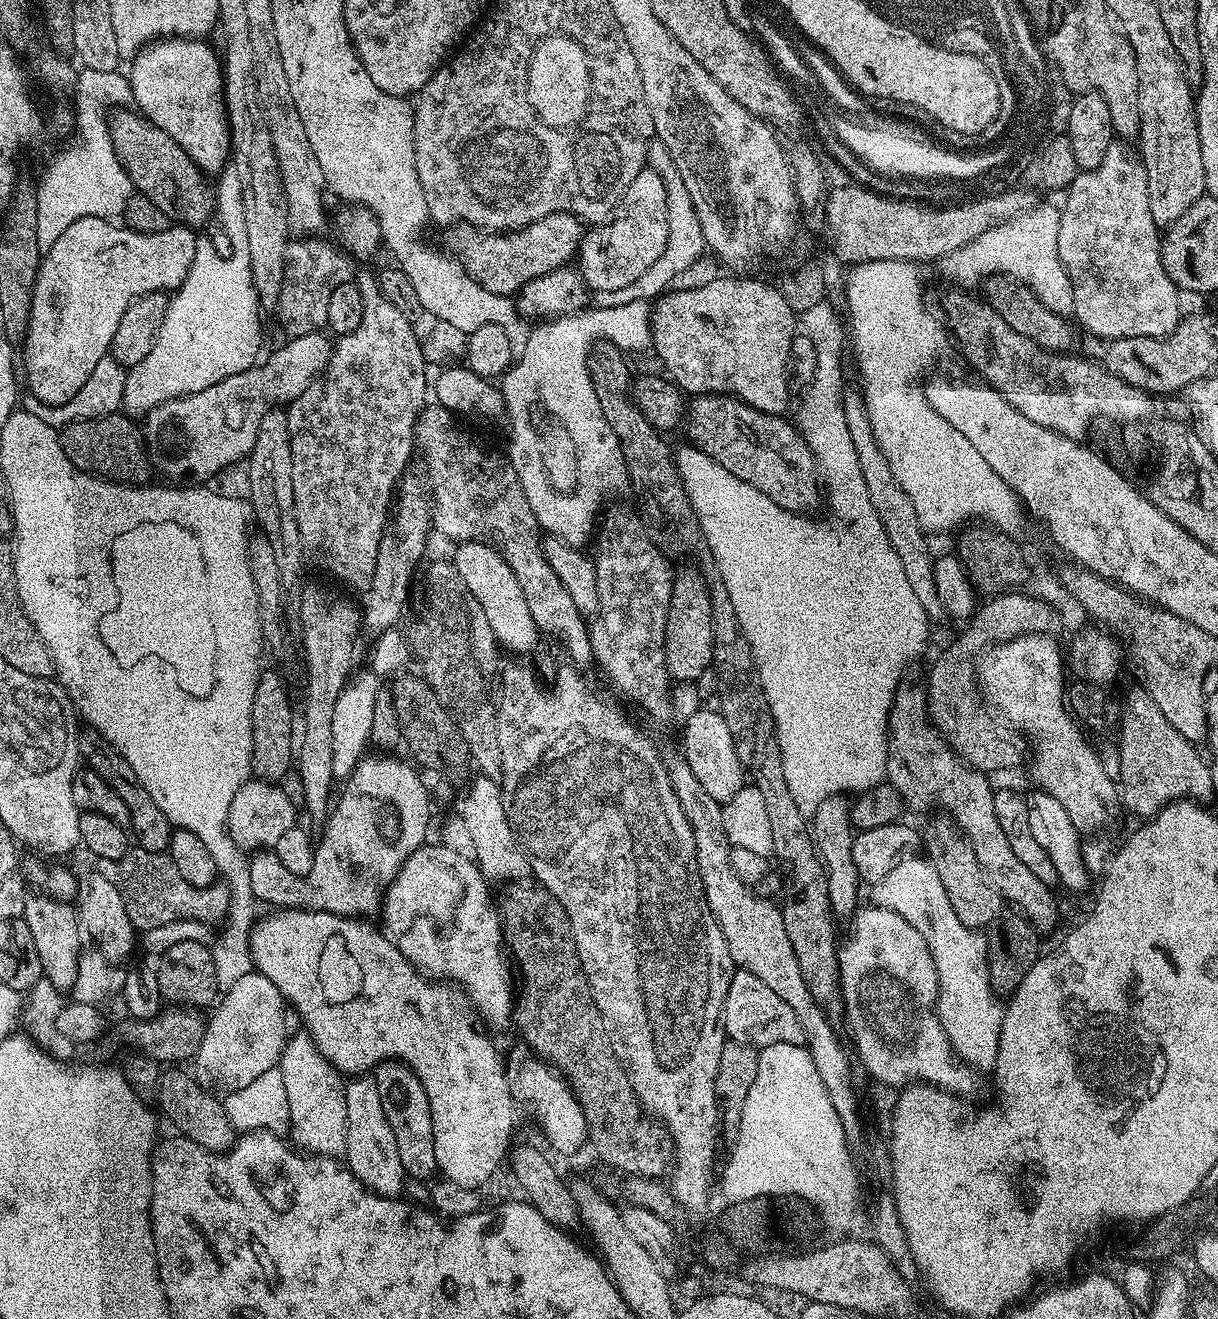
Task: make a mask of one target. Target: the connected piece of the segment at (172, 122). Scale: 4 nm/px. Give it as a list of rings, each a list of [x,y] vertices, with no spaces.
[[[161,38],[145,44],[131,61],[130,83],[132,100],[144,117],[166,130],[203,172],[219,174],[230,160],[232,133],[224,105],[222,60],[217,49],[204,43],[208,42],[200,38]]]

